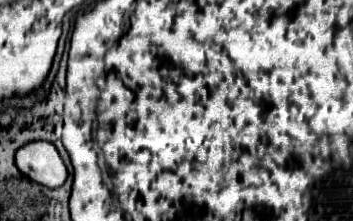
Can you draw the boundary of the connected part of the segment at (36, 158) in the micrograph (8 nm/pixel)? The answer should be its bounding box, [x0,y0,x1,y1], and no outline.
[16,142,68,188]

